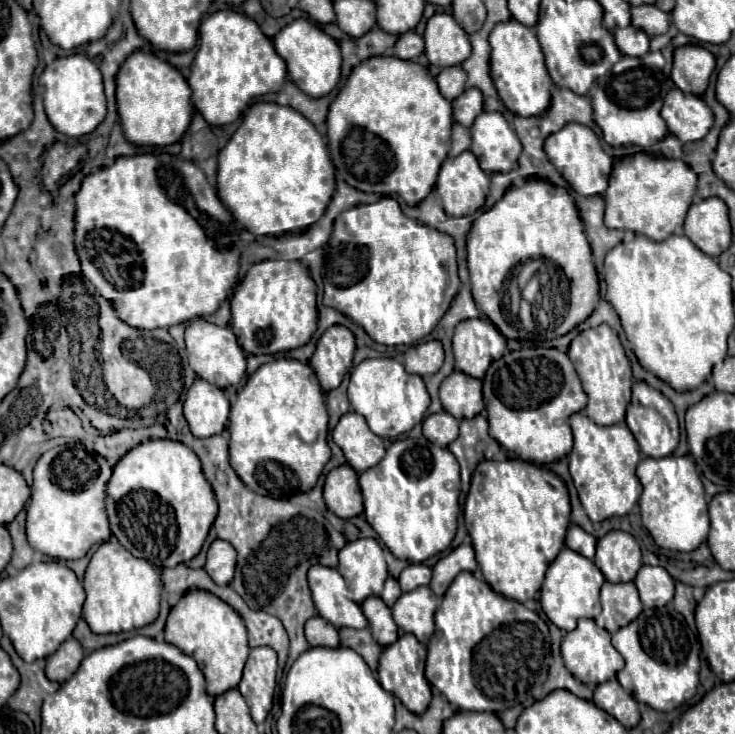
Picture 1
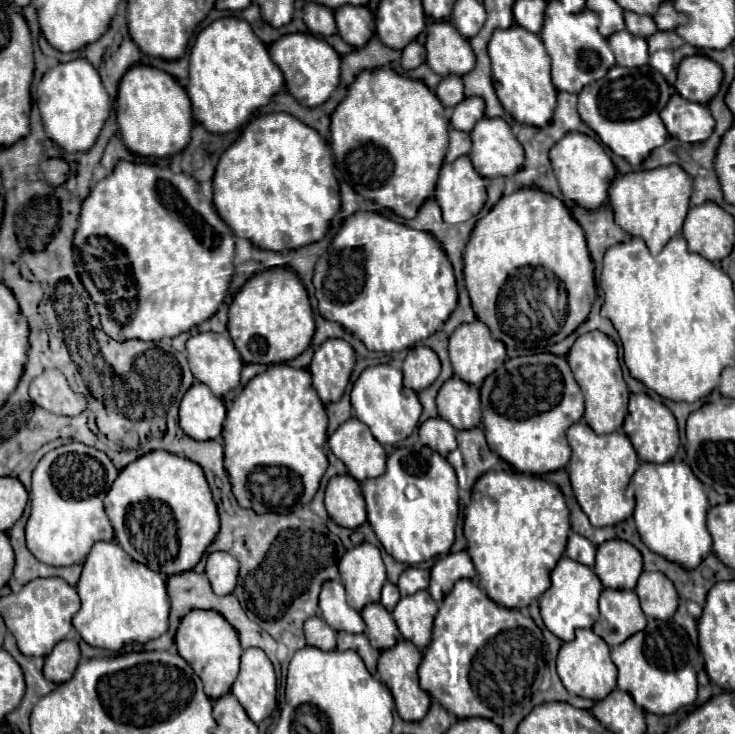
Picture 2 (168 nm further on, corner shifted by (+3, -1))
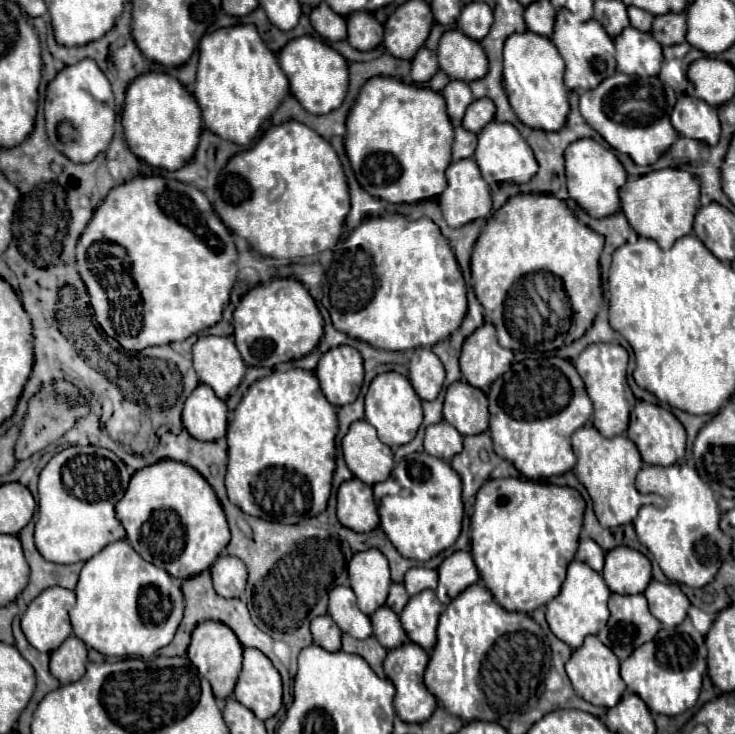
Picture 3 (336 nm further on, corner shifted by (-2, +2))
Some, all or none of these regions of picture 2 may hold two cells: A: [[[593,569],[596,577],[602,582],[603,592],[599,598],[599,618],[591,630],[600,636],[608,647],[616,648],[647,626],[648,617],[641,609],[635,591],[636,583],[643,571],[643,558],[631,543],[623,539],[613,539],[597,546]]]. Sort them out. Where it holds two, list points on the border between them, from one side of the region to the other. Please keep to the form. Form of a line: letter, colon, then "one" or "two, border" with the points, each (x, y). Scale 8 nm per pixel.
A: two, border (603, 589), (608, 587), (611, 589), (634, 590)

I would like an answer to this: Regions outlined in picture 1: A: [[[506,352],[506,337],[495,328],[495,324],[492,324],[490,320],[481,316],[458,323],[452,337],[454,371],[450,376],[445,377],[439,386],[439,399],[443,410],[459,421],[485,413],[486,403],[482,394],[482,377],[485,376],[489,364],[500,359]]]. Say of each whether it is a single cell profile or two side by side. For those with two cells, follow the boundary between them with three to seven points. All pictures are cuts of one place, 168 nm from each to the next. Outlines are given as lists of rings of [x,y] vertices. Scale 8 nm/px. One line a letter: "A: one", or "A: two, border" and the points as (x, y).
A: two, border (454, 370), (460, 370), (481, 380)

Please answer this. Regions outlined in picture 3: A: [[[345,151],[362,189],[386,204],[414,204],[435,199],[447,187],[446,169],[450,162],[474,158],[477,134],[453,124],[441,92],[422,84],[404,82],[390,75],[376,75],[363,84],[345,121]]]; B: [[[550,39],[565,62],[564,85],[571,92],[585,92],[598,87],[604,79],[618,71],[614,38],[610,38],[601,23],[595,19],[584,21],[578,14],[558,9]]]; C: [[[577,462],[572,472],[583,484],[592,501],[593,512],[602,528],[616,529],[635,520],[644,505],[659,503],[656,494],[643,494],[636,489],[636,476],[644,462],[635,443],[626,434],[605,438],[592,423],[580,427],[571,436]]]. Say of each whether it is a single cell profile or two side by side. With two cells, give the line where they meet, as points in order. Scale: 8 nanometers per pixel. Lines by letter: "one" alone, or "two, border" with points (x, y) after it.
A: two, border (455, 125), (451, 145), (452, 160)
B: one
C: one

